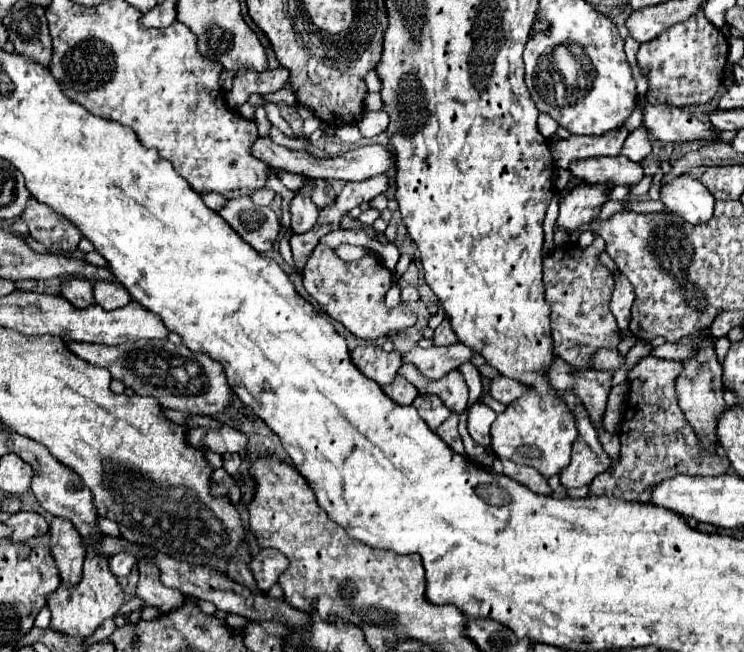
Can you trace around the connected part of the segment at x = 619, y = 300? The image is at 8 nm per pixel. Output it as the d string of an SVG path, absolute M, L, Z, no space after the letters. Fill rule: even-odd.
M616 273L614 279L616 279L614 281L616 285L614 285L614 293L610 299L610 311L614 313L618 327L624 331L624 329L628 329L628 323L630 323L630 307L634 301L634 287L622 273Z

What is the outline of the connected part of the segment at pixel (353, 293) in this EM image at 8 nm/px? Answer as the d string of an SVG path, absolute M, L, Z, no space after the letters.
M318 245L302 269L306 291L332 319L340 321L360 339L378 339L416 323L416 315L410 313L410 305L398 305L396 309L388 309L384 305L384 295L390 289L390 275L392 273L386 267L376 265L376 261L368 255L360 261L346 263L326 245Z

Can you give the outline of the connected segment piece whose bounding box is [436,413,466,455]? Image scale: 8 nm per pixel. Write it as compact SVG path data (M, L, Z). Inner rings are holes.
M452 413L452 415L436 429L436 435L438 435L450 449L454 449L454 451L460 453L460 455L466 455L464 445L462 445L462 439L460 439L460 435L458 435L458 415Z

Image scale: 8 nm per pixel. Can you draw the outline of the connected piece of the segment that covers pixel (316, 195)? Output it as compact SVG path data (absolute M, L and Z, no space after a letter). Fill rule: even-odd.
M318 179L318 181L316 181L316 189L314 189L314 193L312 193L312 201L314 201L320 209L326 209L326 205L334 205L334 199L336 199L334 187L332 187L328 181Z

